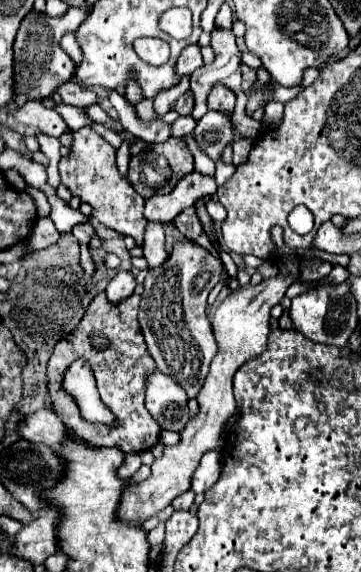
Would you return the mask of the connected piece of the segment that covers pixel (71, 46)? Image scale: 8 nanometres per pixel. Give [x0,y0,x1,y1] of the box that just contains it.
[62,31,82,65]

